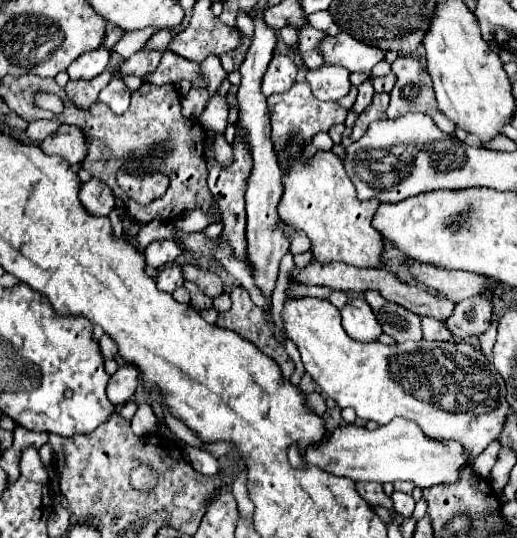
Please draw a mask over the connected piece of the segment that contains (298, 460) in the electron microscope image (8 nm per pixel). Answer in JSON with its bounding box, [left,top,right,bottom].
[288,417,470,489]

